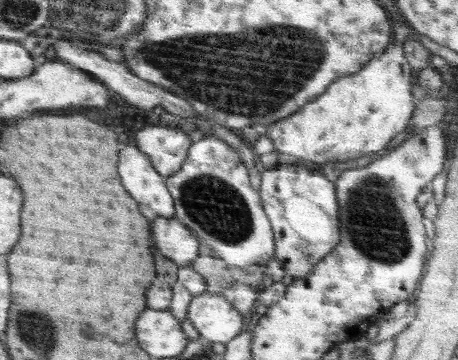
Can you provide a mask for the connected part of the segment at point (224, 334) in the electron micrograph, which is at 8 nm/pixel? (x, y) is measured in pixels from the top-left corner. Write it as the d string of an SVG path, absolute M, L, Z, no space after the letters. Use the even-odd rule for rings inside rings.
M203 293L190 298L187 318L199 335L226 344L243 331L243 317L221 294Z

